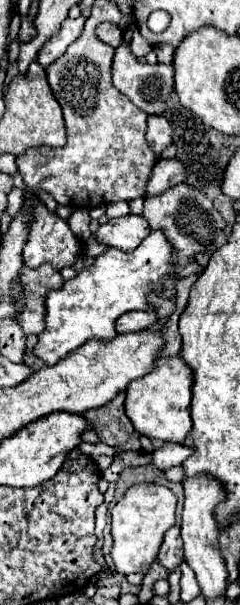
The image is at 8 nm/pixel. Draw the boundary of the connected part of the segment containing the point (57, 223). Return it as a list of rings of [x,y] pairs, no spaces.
[[[41,201],[35,203],[33,217],[35,221],[29,229],[27,245],[23,247],[25,265],[31,269],[39,269],[43,263],[51,263],[53,269],[73,265],[79,257],[81,243],[71,233],[67,221],[49,213]]]

